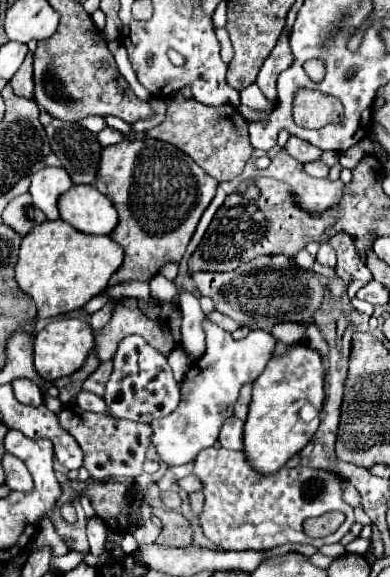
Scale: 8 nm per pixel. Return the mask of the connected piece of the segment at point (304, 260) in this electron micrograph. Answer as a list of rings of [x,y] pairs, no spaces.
[[[303,249],[303,251],[299,251],[299,253],[293,257],[293,261],[295,261],[295,265],[297,265],[297,267],[301,267],[301,269],[305,269],[305,271],[313,271],[315,257],[311,257],[305,249]]]

